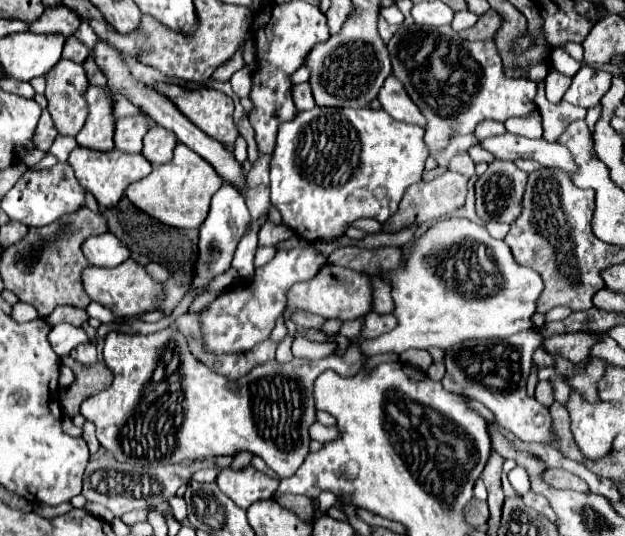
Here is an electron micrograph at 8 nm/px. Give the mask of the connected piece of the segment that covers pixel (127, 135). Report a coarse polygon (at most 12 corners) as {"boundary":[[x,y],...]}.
{"boundary":[[141,119],[115,123],[115,149],[141,153],[149,131]]}

